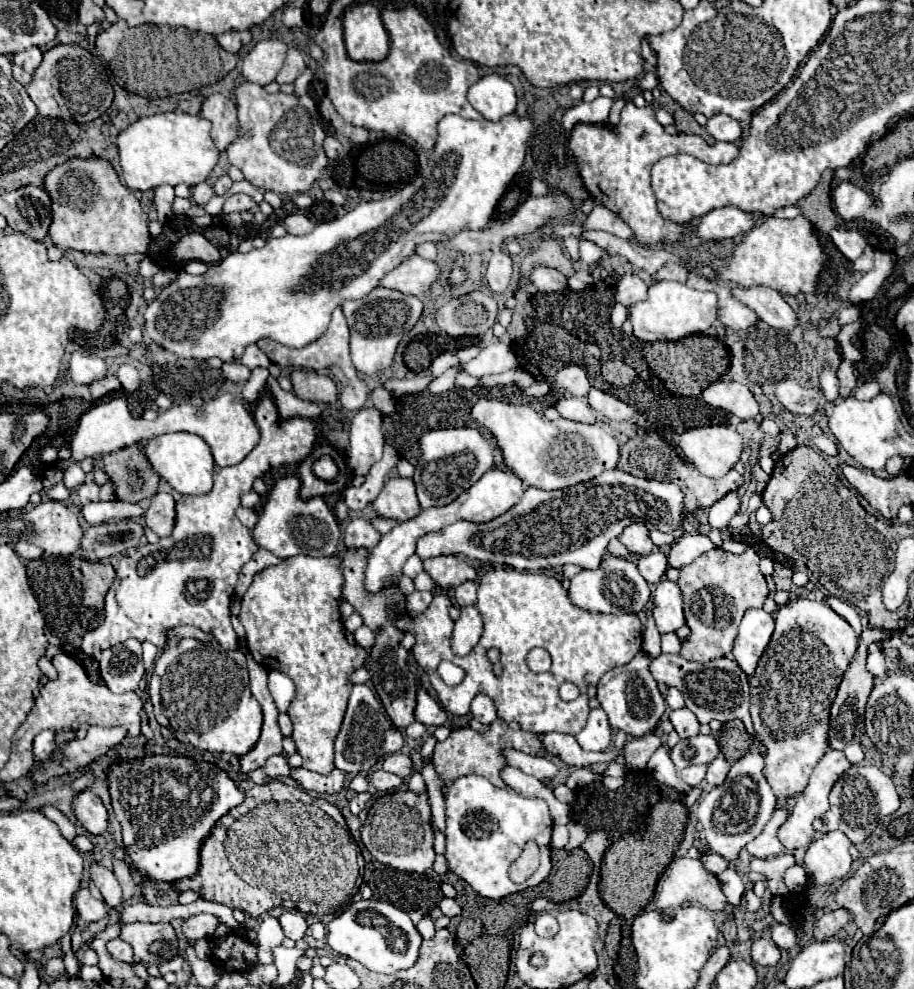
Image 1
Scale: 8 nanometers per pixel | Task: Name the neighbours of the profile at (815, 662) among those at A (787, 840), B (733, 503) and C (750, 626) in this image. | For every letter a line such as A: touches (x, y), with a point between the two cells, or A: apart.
A: touches (807, 781)
B: apart
C: touches (765, 647)

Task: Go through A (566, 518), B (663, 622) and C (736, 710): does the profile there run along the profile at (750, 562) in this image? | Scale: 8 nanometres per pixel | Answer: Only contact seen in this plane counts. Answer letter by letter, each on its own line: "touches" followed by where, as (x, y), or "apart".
A: apart
B: touches (682, 601)
C: touches (701, 661)

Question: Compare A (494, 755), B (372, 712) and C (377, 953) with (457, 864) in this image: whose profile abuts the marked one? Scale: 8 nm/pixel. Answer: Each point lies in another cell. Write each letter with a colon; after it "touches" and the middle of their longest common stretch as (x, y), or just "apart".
A: touches (481, 776)
B: apart
C: apart

